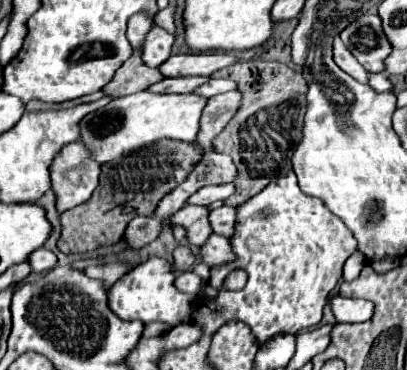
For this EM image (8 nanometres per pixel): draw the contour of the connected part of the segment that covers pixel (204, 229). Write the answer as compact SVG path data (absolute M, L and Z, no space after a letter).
M186 205L184 209L180 209L172 217L172 221L176 221L178 225L184 225L186 227L186 231L188 231L186 237L188 237L190 245L202 247L206 243L206 239L212 235L208 213L210 213L208 207L202 207L202 205Z

